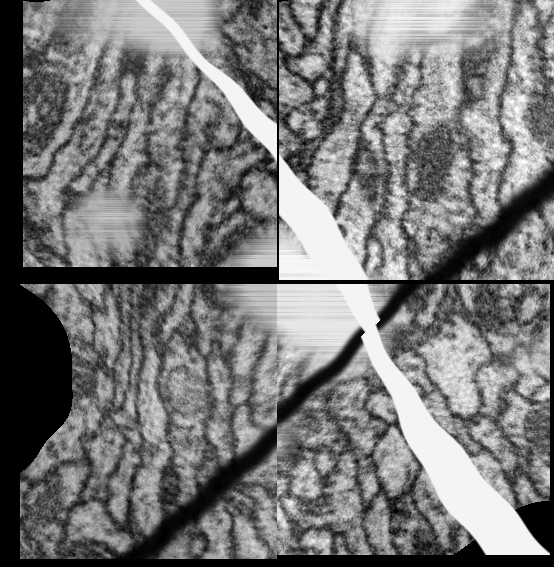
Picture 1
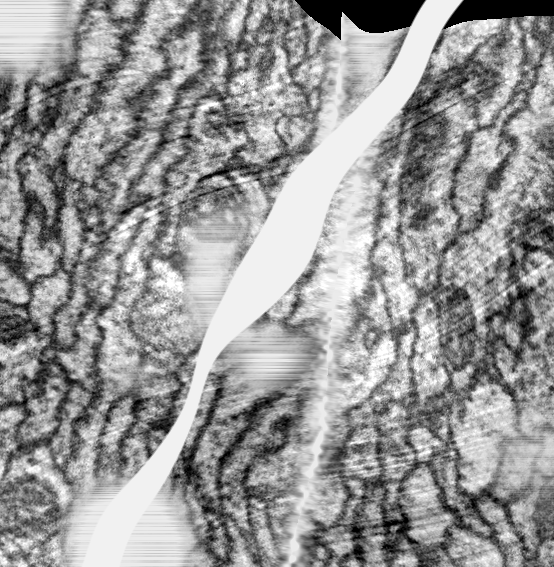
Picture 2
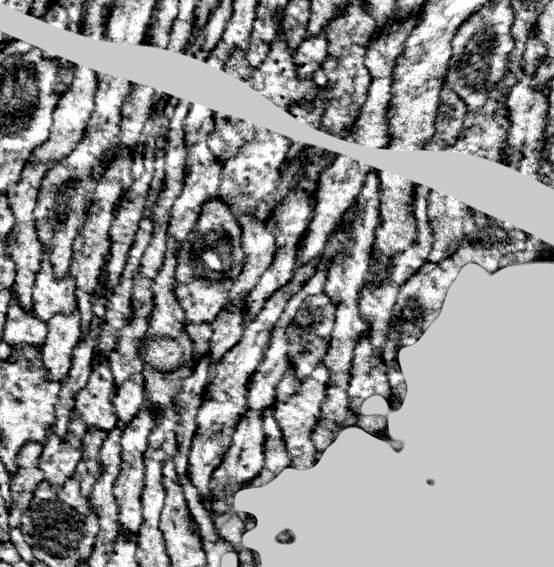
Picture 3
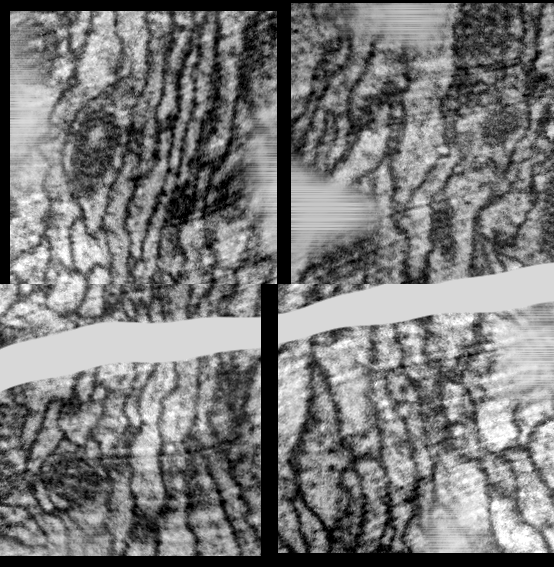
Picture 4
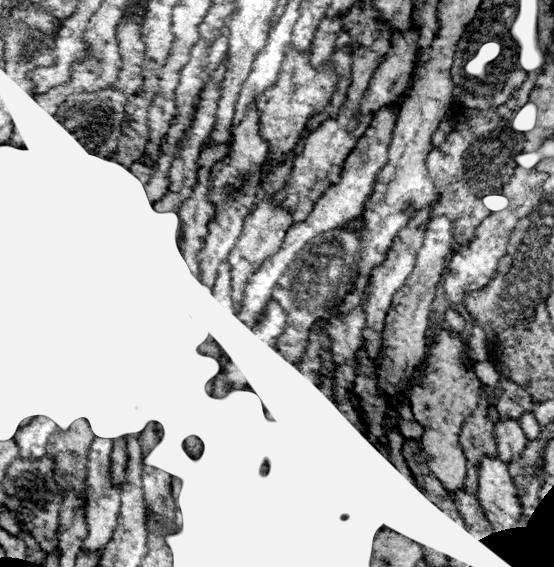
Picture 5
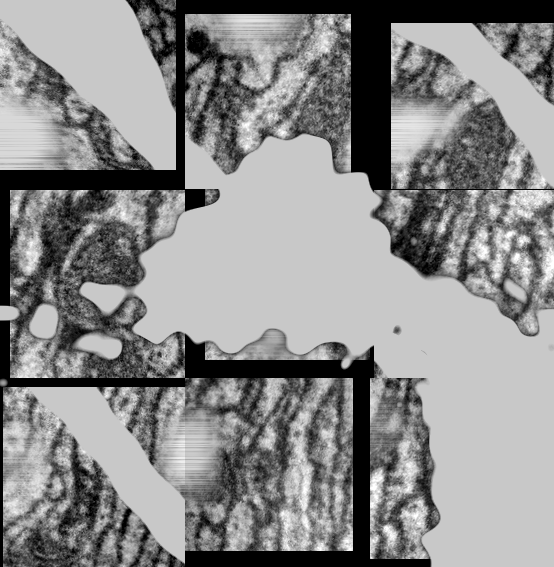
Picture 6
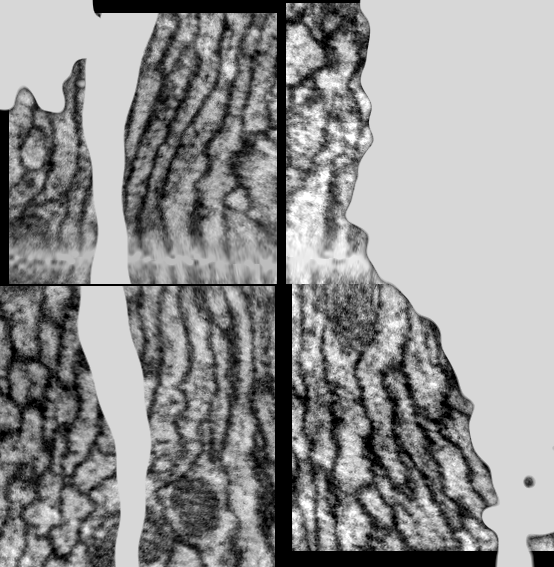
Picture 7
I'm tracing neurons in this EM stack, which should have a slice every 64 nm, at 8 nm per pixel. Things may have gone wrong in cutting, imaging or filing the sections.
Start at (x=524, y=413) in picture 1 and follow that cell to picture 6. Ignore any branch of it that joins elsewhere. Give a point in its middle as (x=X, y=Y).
(x=85, y=164)

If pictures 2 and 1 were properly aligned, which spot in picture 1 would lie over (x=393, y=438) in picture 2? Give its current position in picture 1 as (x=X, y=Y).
(x=355, y=418)

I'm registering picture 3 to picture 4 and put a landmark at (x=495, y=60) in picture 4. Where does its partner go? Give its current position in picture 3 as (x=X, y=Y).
(x=484, y=86)

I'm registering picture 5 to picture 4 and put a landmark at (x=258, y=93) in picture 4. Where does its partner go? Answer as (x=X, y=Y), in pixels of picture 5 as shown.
(x=256, y=111)

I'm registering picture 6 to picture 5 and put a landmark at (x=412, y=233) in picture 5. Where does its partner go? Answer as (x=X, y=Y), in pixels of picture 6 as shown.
(x=204, y=68)

